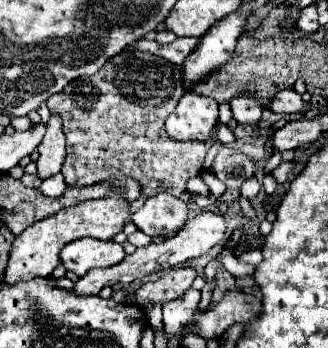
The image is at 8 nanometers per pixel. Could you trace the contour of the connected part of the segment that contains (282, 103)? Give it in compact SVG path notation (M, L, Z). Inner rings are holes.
M287 89L287 91L279 91L279 95L275 95L275 99L271 99L267 109L273 113L279 113L279 115L295 115L301 109L305 111L307 103L293 89Z

